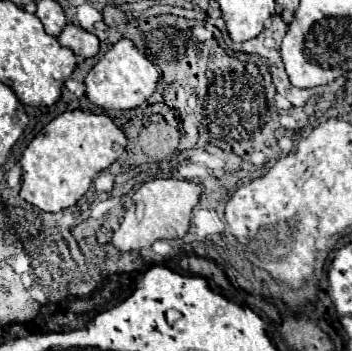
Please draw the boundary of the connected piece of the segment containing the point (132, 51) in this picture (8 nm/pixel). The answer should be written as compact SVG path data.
M119 39L87 73L85 95L103 109L133 109L147 101L157 87L159 73L155 65L137 51L131 39Z

